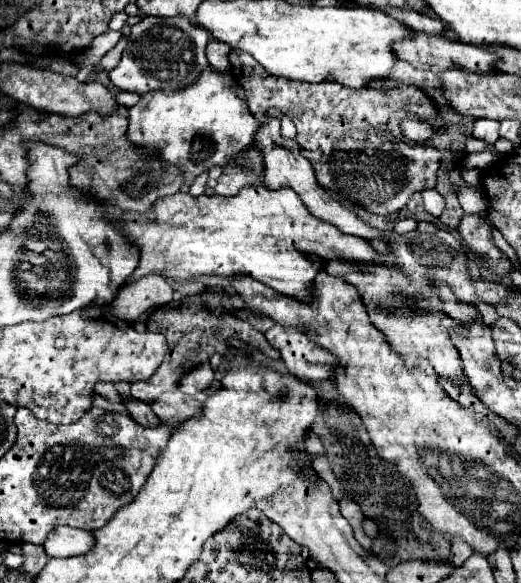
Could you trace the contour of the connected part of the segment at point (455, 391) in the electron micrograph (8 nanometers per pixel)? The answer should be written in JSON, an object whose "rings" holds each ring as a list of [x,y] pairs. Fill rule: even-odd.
{"rings":[[[440,378],[440,386],[448,392],[448,396],[452,396],[452,400],[456,400],[460,406],[468,408],[468,410],[474,410],[478,414],[488,414],[488,408],[480,404],[478,396],[472,392],[472,388],[468,386],[468,382],[464,380],[462,386],[452,386],[448,380]]]}

